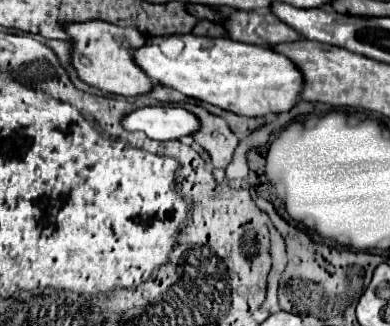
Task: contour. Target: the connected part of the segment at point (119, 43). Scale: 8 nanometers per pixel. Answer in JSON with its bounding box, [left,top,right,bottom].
[67,20,153,96]

